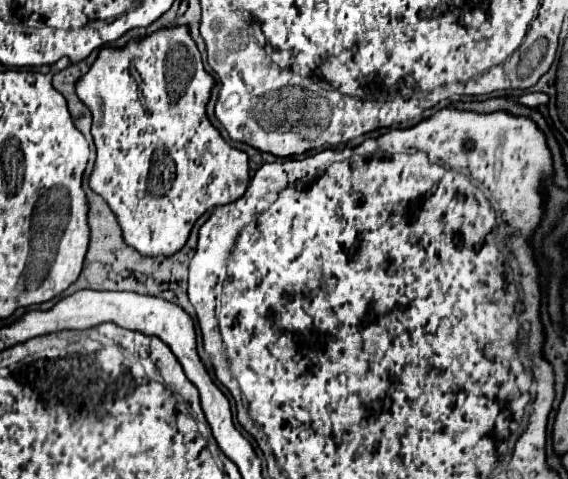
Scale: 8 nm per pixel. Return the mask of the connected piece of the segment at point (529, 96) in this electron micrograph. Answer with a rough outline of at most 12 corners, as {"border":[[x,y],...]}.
{"border":[[525,93],[515,97],[523,105],[547,105],[547,93]]}

